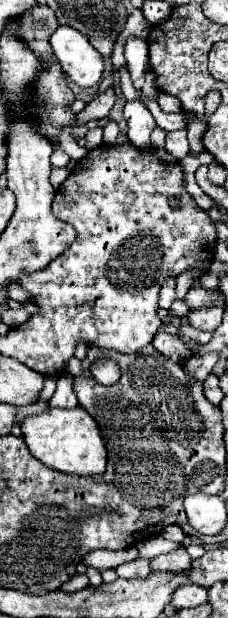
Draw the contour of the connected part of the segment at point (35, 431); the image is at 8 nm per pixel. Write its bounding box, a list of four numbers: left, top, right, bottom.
[21,407,107,475]

